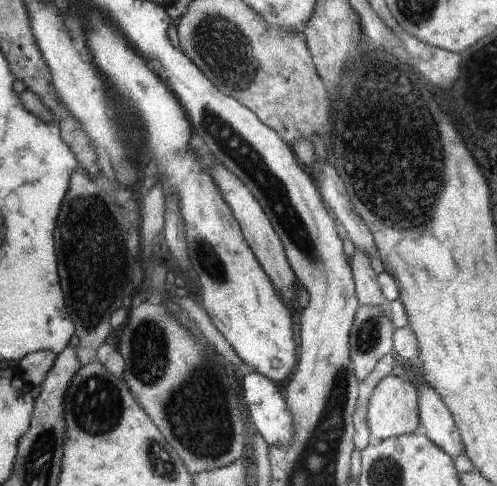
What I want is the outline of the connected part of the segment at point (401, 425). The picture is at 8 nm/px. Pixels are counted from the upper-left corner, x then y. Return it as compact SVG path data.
M389 375L380 380L374 388L368 403L367 424L370 434L378 440L396 438L405 434L420 431L420 419L418 418L418 391L409 380L402 376Z

